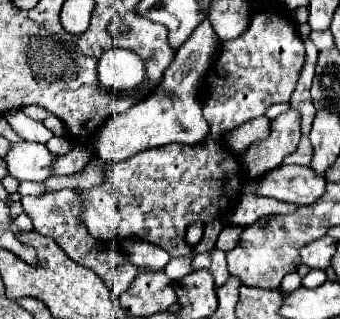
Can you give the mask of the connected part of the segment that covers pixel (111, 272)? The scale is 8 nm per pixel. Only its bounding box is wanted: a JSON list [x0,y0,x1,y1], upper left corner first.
[21,190,137,298]

